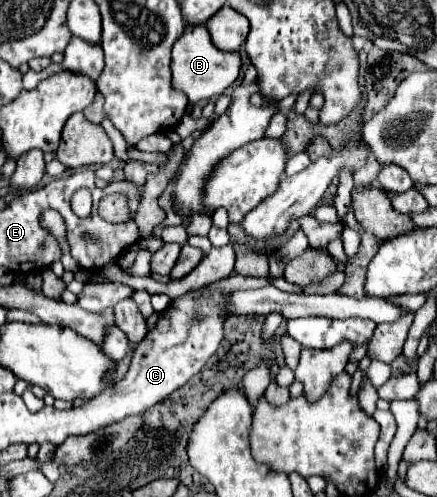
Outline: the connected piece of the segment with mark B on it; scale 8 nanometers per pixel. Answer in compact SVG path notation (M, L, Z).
M188 23L184 33L176 39L172 47L172 85L174 89L186 93L186 97L192 103L222 95L238 79L238 73L240 73L240 55L216 49L204 25Z

